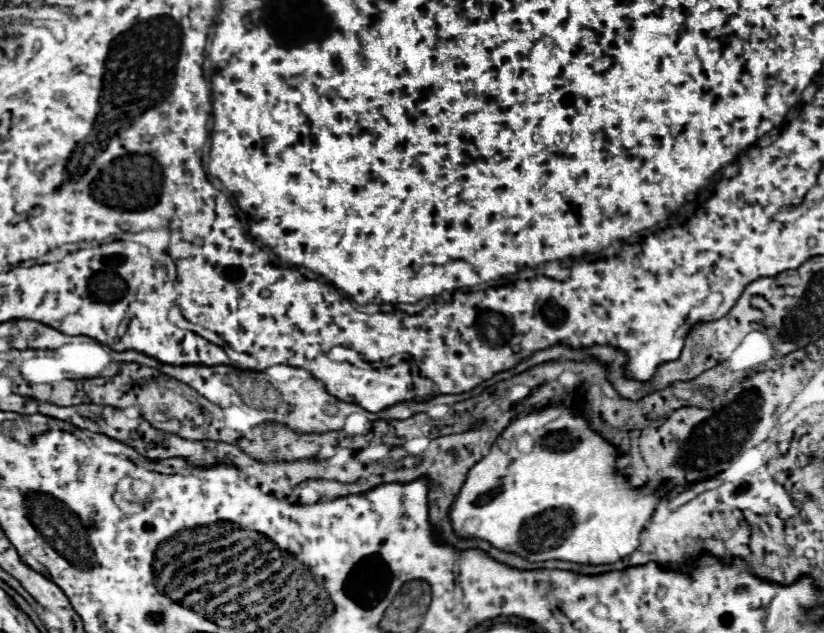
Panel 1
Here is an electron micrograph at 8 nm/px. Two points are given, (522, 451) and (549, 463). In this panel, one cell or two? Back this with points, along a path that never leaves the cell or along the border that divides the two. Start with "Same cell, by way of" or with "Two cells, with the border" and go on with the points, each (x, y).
Same cell, by way of (533, 459)

